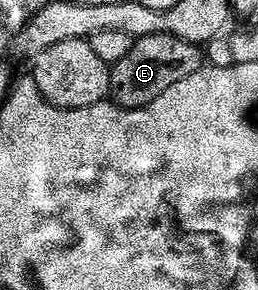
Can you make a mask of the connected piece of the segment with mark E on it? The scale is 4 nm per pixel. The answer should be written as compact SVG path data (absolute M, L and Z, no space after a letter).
M154 33L132 40L131 50L120 61L111 66L110 96L114 104L123 109L136 109L148 105L165 87L177 83L177 79L185 79L185 75L193 75L193 71L202 69L205 64L205 53L192 41L177 39L168 33Z

